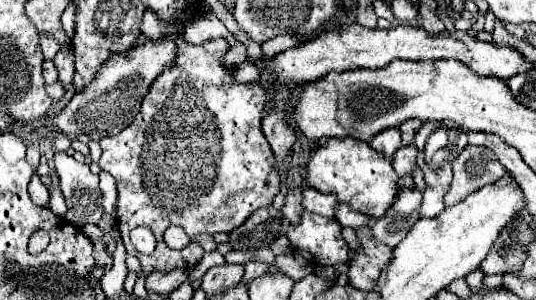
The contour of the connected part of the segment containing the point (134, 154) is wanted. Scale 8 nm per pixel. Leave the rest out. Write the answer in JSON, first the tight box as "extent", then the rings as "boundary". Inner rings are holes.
{"extent":[98,29,280,275],"boundary":[[[184,29],[176,33],[166,33],[176,43],[174,65],[164,69],[150,85],[140,117],[128,125],[118,135],[102,137],[98,143],[102,147],[102,157],[98,161],[102,171],[108,171],[116,179],[118,187],[118,229],[126,245],[126,251],[136,255],[142,263],[144,275],[150,271],[172,271],[172,269],[192,269],[204,255],[198,243],[190,243],[182,251],[168,249],[162,235],[166,227],[180,225],[190,237],[198,233],[230,233],[236,225],[242,225],[248,215],[262,205],[270,205],[280,191],[280,173],[274,169],[274,153],[260,129],[262,111],[266,103],[266,91],[258,83],[238,83],[234,79],[232,67],[224,65],[224,55],[228,51],[226,39],[208,39],[200,45],[192,45],[184,39]],[[134,227],[150,227],[158,245],[152,255],[142,255],[130,243],[130,231]]]}

